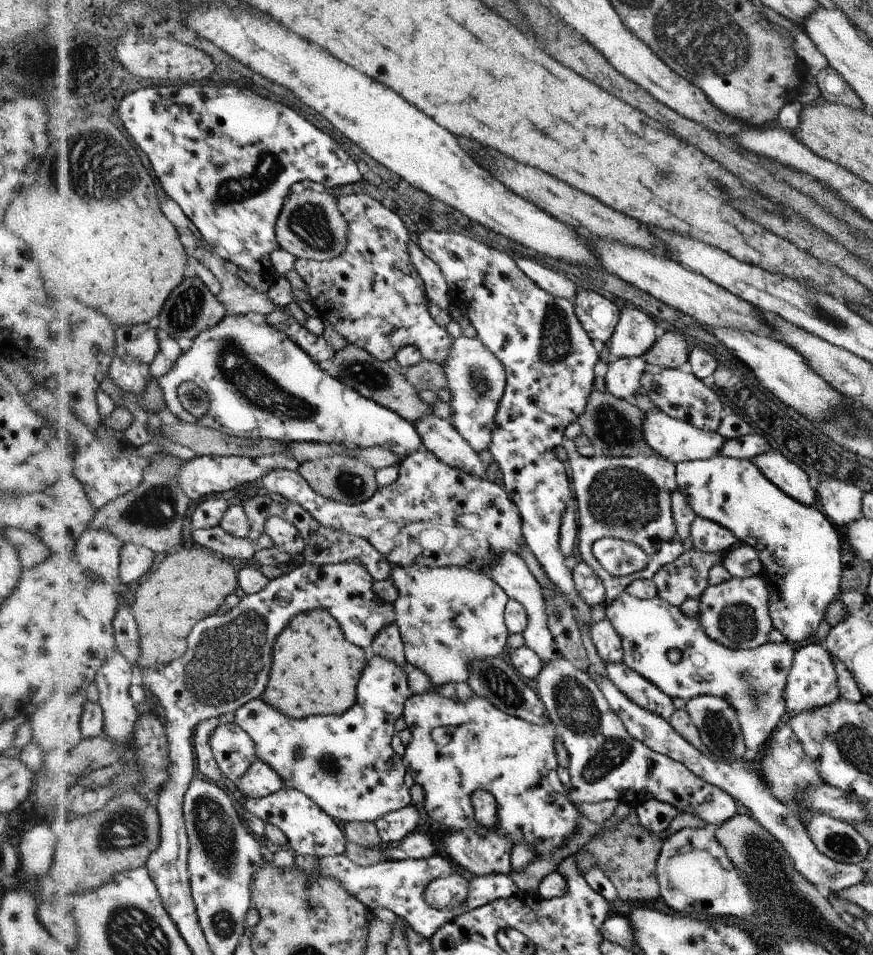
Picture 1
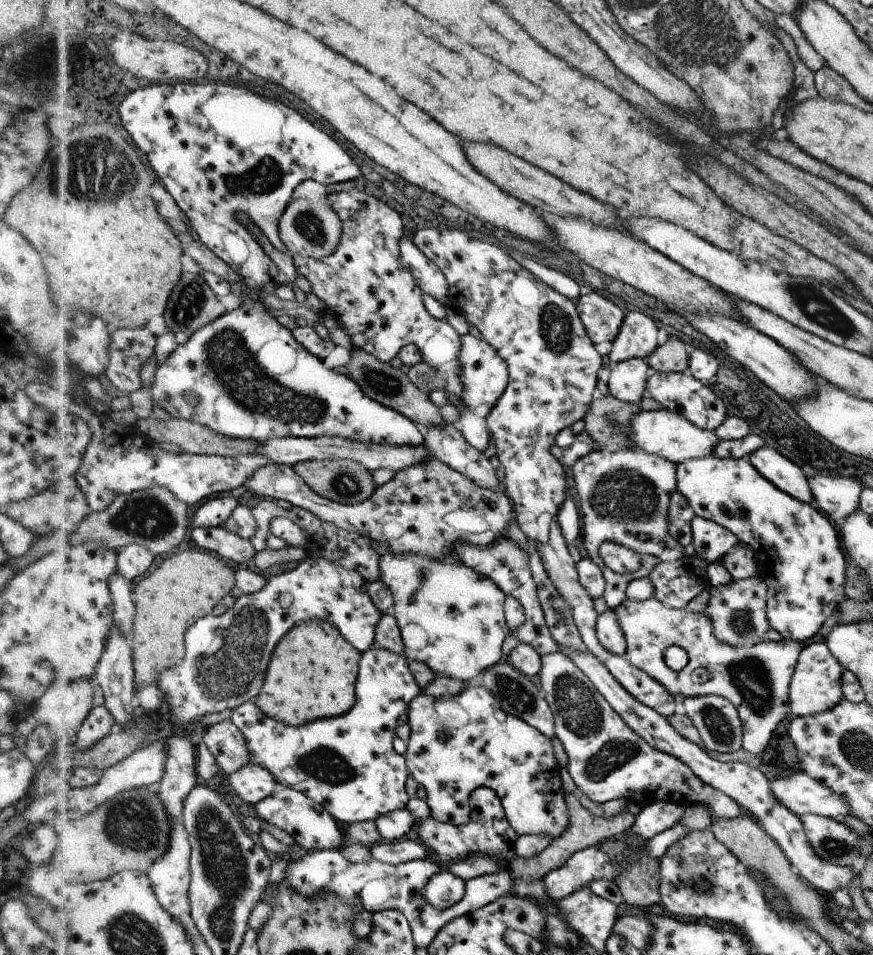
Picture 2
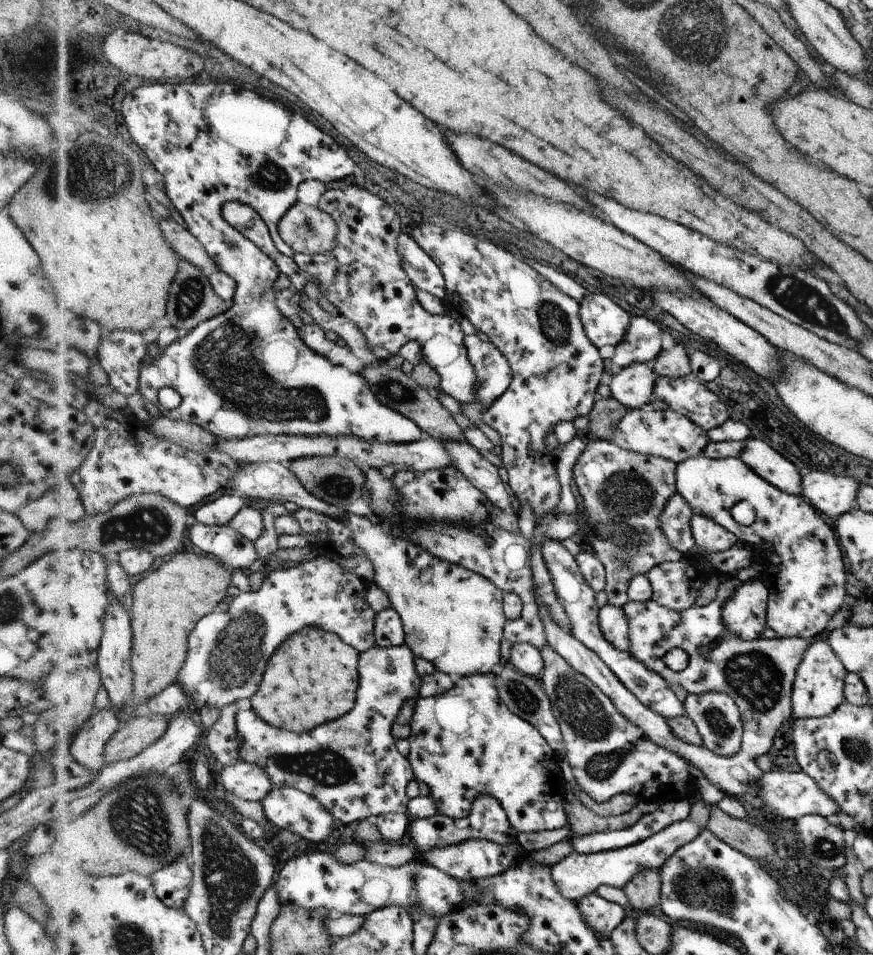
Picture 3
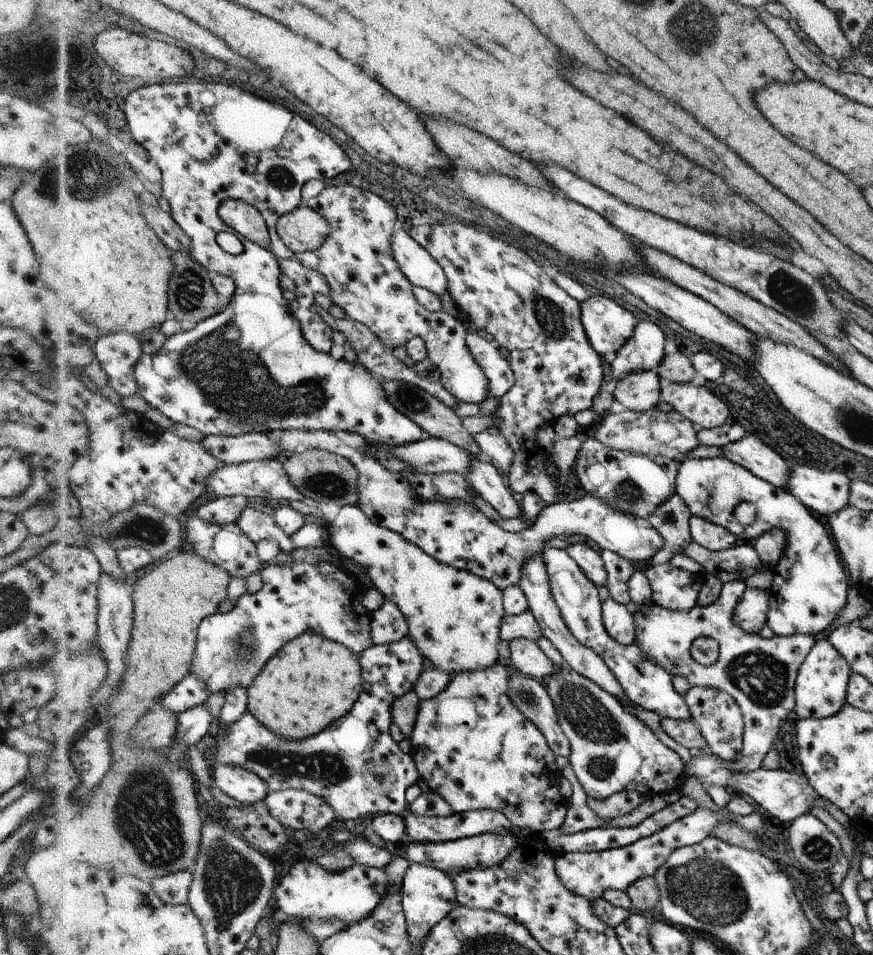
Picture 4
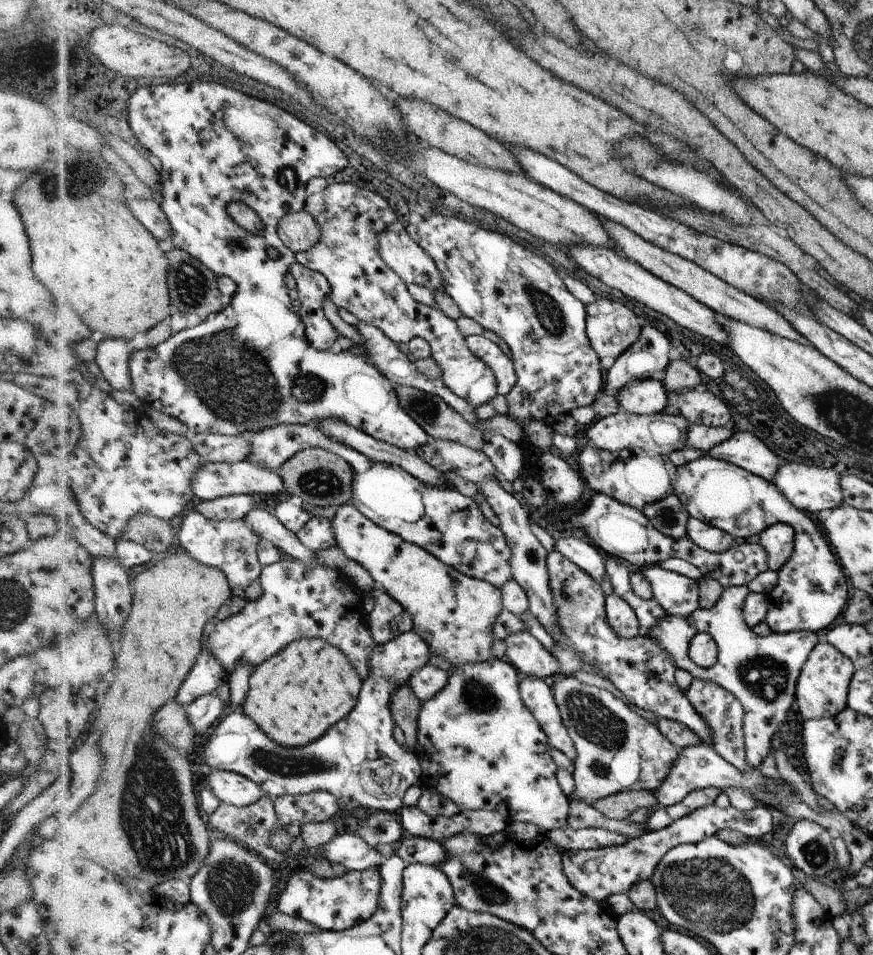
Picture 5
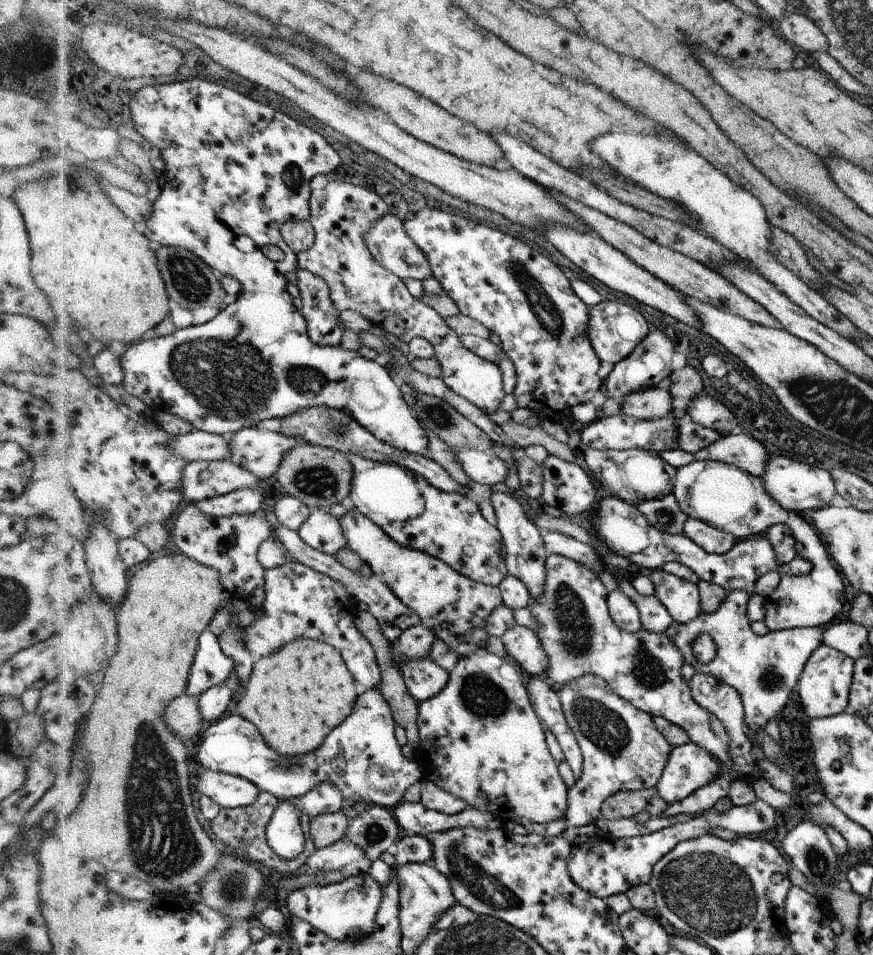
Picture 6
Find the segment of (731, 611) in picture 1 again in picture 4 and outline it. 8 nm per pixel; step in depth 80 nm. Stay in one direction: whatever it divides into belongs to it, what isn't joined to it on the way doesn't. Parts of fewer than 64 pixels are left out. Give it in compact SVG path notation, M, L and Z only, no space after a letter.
M748 588L734 610L734 622L747 633L758 635L766 622L768 594L766 590Z

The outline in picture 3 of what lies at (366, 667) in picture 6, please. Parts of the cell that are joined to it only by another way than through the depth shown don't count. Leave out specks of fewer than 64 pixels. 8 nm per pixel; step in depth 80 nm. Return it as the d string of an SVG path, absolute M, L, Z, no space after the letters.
M320 554L296 567L276 568L264 580L258 591L242 592L234 598L228 611L213 612L201 622L202 624L198 623L189 638L189 659L176 682L184 687L187 698L195 707L192 708L192 712L197 713L204 706L215 706L223 710L237 703L249 704L253 696L261 690L265 674L276 651L286 640L306 626L320 627L336 633L359 653L368 651L376 644L375 638L372 638L372 632L375 632L376 614L366 602L366 584L358 578L358 575L354 576L352 572L344 570L337 561Z

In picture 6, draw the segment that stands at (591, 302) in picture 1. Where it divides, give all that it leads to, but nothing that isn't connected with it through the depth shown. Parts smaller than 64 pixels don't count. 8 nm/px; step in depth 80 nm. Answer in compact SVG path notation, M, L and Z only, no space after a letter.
M603 300L600 304L589 308L588 337L594 352L602 362L610 362L613 365L627 359L646 339L648 335L648 324L640 312L626 306L624 302L612 302Z

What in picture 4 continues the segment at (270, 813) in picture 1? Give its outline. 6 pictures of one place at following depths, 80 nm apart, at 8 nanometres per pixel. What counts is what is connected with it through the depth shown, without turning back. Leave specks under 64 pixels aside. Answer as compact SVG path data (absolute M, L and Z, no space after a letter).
M302 789L269 792L264 802L268 803L268 808L284 826L294 830L306 830L315 837L316 834L320 834L320 830L328 828L334 820L334 808L324 798Z

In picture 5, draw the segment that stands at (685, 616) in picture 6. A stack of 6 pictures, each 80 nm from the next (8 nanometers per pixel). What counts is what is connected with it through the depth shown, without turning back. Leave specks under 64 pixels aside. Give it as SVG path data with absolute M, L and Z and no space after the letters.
M650 566L643 570L652 588L653 598L664 608L666 615L693 616L699 608L699 584L686 576Z

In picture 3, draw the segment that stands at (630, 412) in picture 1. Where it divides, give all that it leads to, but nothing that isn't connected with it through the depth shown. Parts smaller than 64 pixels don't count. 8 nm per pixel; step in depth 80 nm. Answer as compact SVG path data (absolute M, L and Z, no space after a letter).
M612 396L598 399L598 402L593 404L593 410L588 415L589 423L587 427L595 439L610 441L613 431L628 412L630 412L630 408Z

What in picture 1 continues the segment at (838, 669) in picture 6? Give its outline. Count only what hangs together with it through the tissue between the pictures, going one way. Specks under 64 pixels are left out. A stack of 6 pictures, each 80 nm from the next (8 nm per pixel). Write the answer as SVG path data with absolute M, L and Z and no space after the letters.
M821 643L808 644L796 651L784 694L790 715L825 707L840 696L840 689L837 685L837 669L833 660L832 654Z

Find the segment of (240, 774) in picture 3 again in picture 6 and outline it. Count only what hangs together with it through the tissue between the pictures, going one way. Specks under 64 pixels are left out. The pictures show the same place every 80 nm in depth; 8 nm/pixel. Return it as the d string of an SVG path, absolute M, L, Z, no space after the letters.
M211 769L199 776L197 788L222 809L250 807L261 796L261 789L248 778Z

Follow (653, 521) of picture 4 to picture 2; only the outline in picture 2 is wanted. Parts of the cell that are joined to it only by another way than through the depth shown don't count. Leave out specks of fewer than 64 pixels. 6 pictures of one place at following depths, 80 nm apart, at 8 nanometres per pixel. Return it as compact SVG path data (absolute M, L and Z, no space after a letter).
M674 491L669 503L669 532L683 547L693 542L691 520L694 517L695 512L687 498L680 491Z

